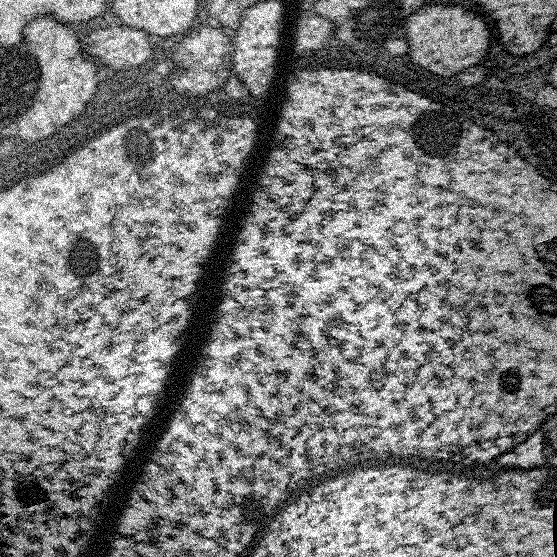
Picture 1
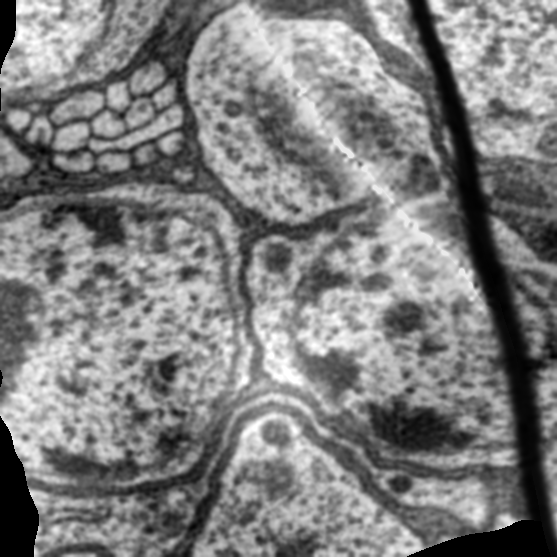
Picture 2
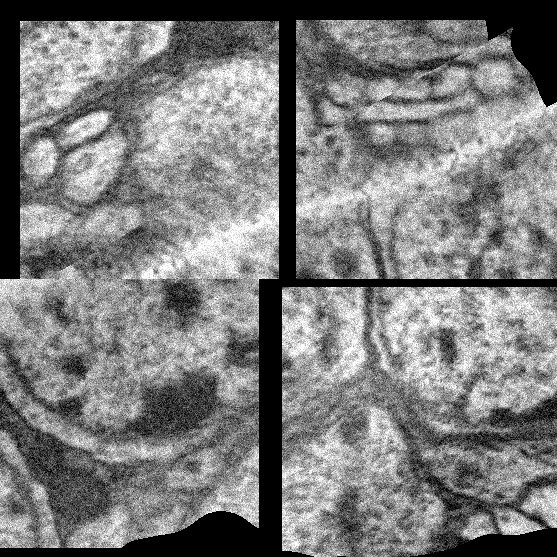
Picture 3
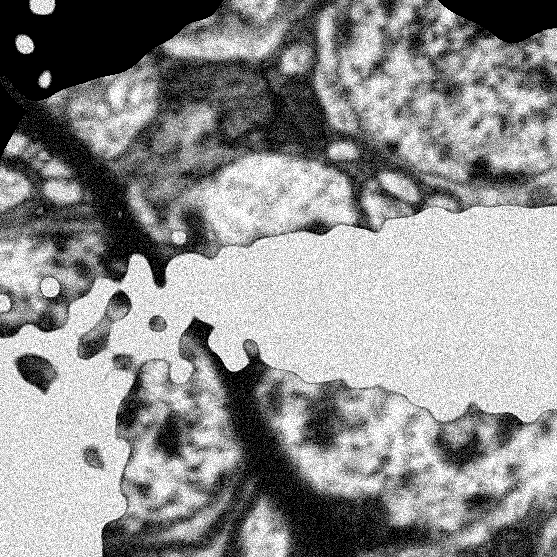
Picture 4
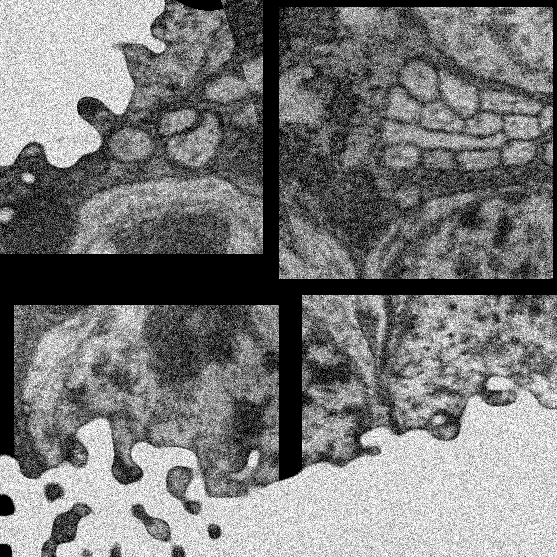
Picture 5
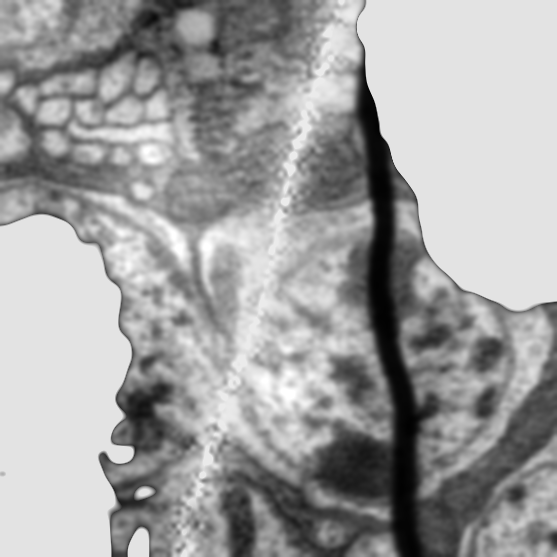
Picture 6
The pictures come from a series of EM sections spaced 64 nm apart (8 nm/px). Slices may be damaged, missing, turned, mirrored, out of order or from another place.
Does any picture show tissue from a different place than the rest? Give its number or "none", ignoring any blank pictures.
1

